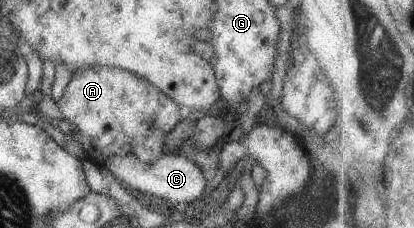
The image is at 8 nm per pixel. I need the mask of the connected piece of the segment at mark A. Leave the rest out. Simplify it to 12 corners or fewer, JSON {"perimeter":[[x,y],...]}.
{"perimeter":[[83,66],[57,107],[86,159],[165,155],[180,107],[146,79]]}

